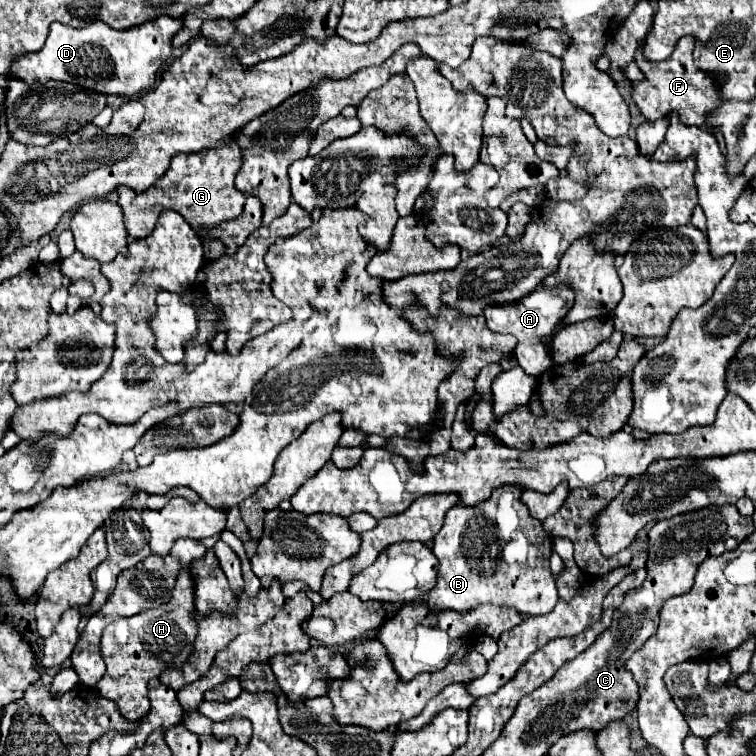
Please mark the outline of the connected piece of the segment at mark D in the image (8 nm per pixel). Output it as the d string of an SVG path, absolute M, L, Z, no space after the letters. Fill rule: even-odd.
M161 15L161 19L153 23L143 23L141 27L131 27L125 31L111 29L101 21L93 21L81 29L53 23L43 49L17 57L9 75L23 79L27 85L33 81L45 83L47 79L57 79L97 93L131 99L149 89L155 83L157 71L173 59L171 39L179 27L181 21L169 19L167 15Z

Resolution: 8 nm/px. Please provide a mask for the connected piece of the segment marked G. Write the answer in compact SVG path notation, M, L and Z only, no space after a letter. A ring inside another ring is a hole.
M231 139L229 143L217 149L189 153L189 155L179 153L177 157L171 159L171 165L165 171L165 175L143 193L135 193L125 185L117 187L127 233L133 239L143 239L145 235L149 235L149 231L153 231L161 215L161 209L167 211L173 209L179 215L183 215L197 235L201 235L201 229L209 231L223 221L235 219L237 215L241 215L245 203L245 195L237 191L233 183L233 177L239 171L239 167L241 167L241 147L237 147L237 141Z

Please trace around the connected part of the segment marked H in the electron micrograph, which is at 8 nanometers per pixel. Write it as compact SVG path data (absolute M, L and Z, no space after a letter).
M189 569L181 571L177 577L177 585L173 589L173 597L169 603L141 611L129 619L117 619L107 625L101 637L101 653L107 665L107 673L97 683L97 691L115 701L121 715L127 721L141 719L147 711L147 683L159 677L167 669L181 669L189 655L191 647L197 639L199 623L195 617L195 579Z

